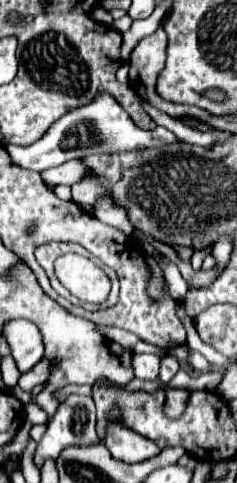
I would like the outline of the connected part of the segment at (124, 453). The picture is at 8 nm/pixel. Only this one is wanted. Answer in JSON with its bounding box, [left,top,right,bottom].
[103,408,161,462]

